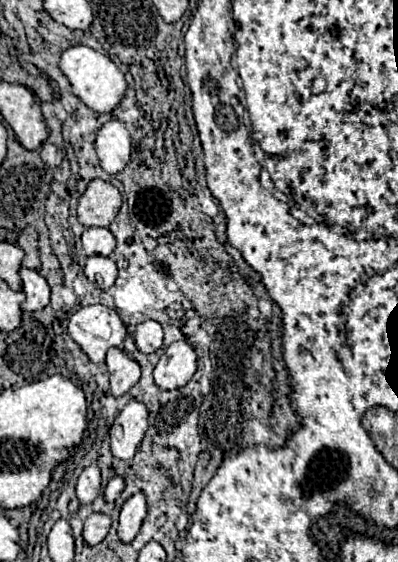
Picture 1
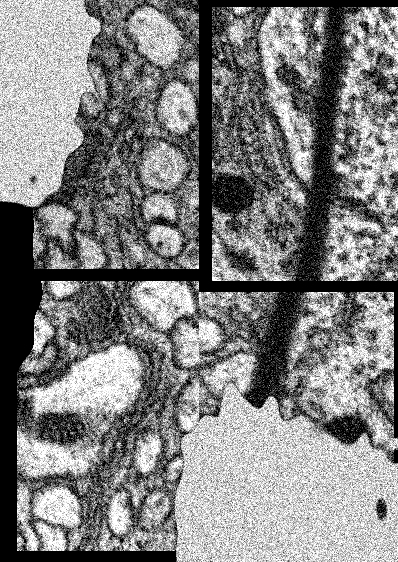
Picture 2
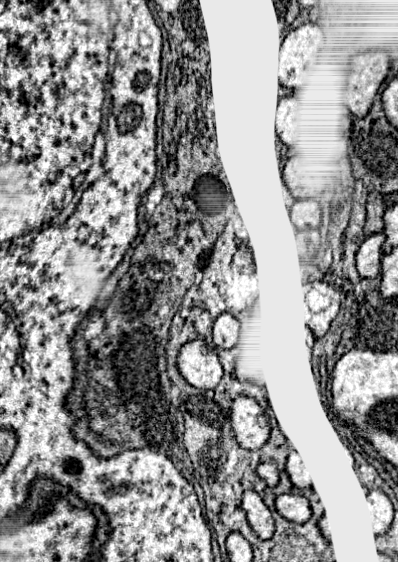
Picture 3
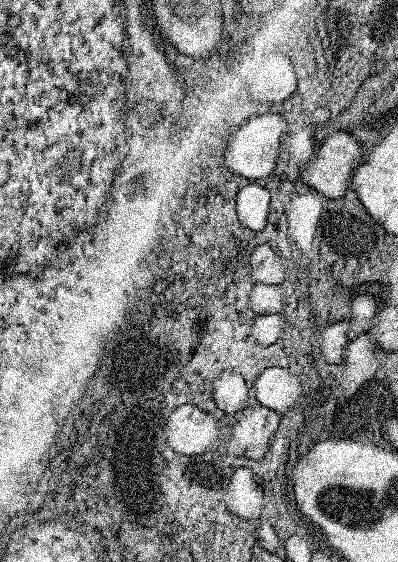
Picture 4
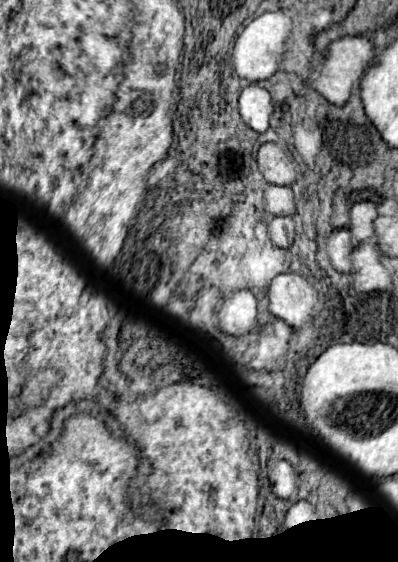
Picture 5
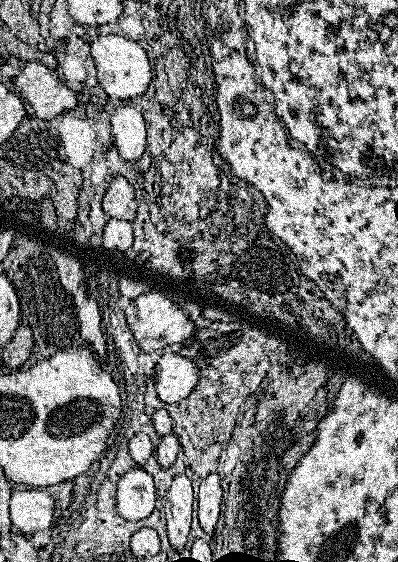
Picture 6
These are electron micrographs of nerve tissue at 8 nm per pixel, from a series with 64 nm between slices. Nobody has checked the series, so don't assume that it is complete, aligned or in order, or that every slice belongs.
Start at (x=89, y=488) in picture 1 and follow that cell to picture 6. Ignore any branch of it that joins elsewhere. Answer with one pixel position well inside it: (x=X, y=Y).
(x=141, y=447)

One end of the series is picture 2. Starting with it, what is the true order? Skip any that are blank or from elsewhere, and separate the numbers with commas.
2, 1, 3, 5, 4, 6

